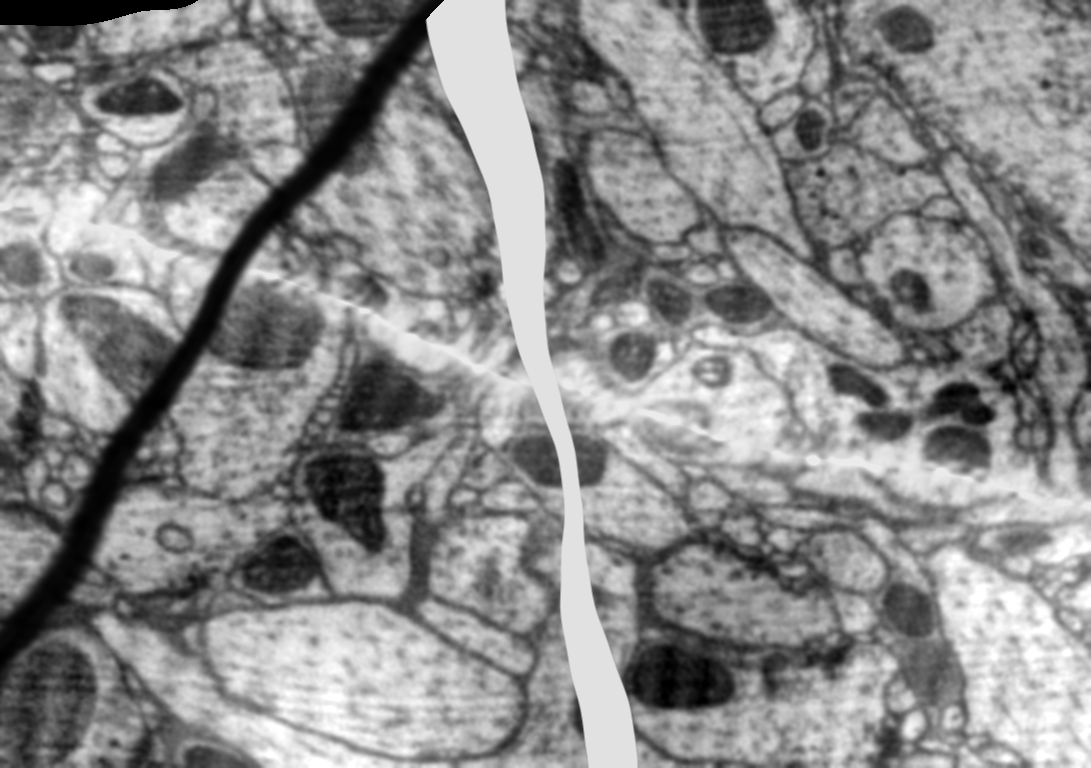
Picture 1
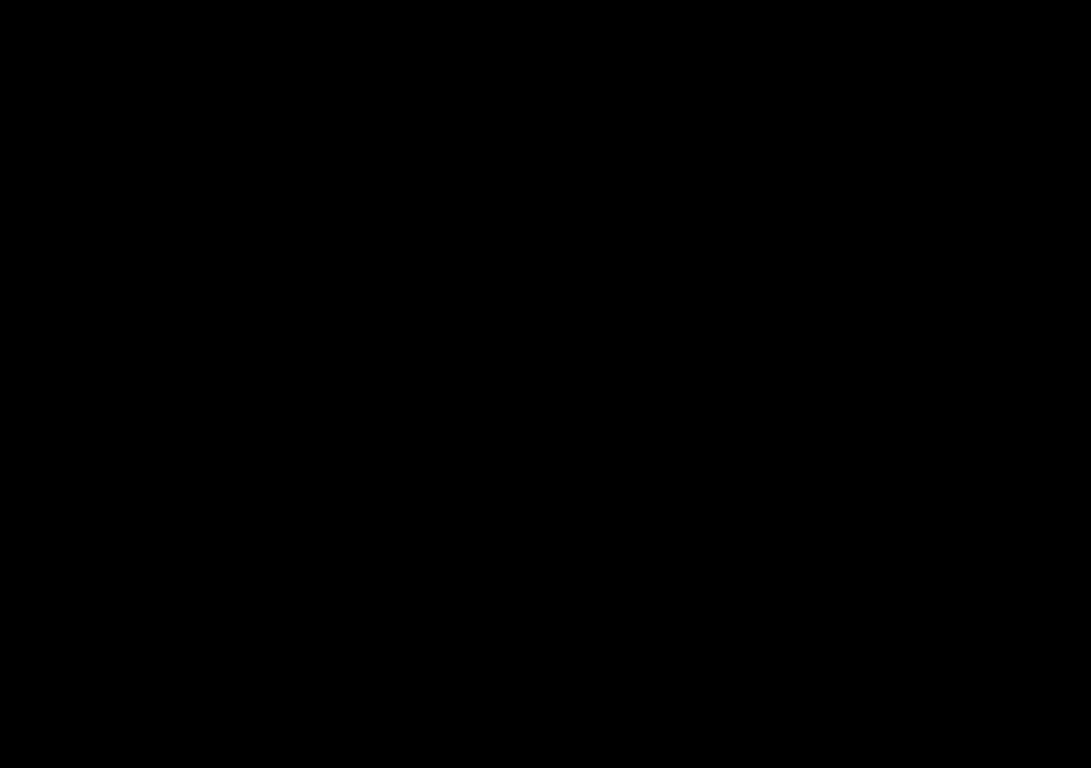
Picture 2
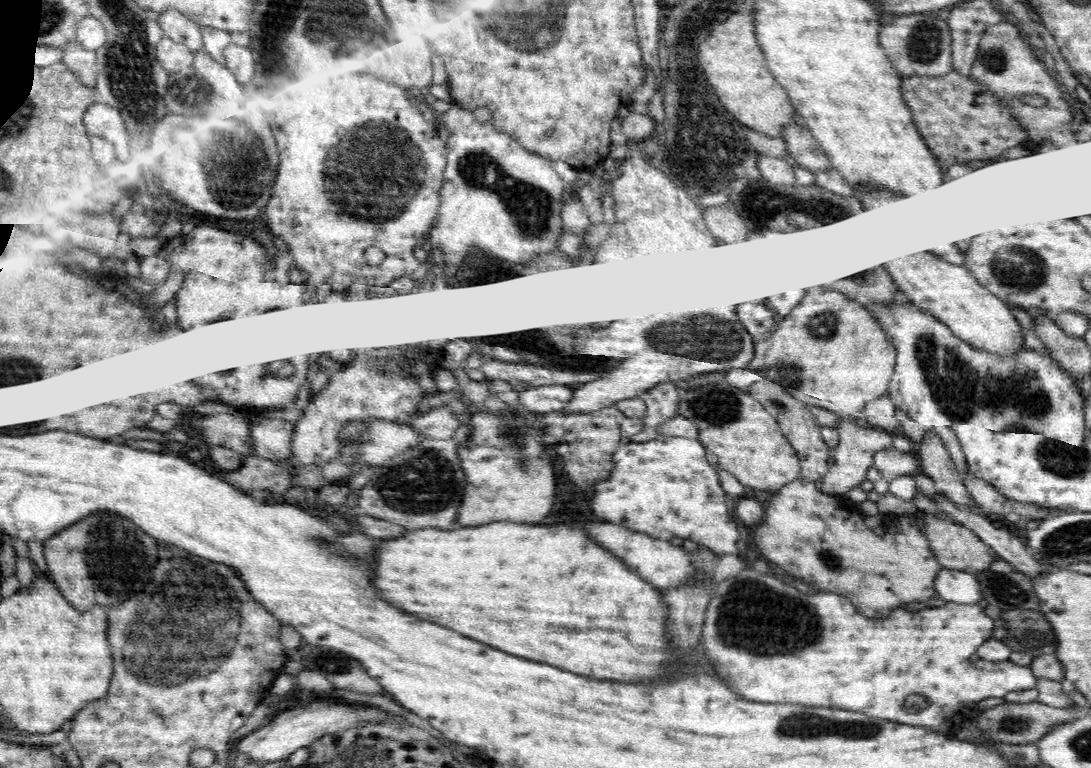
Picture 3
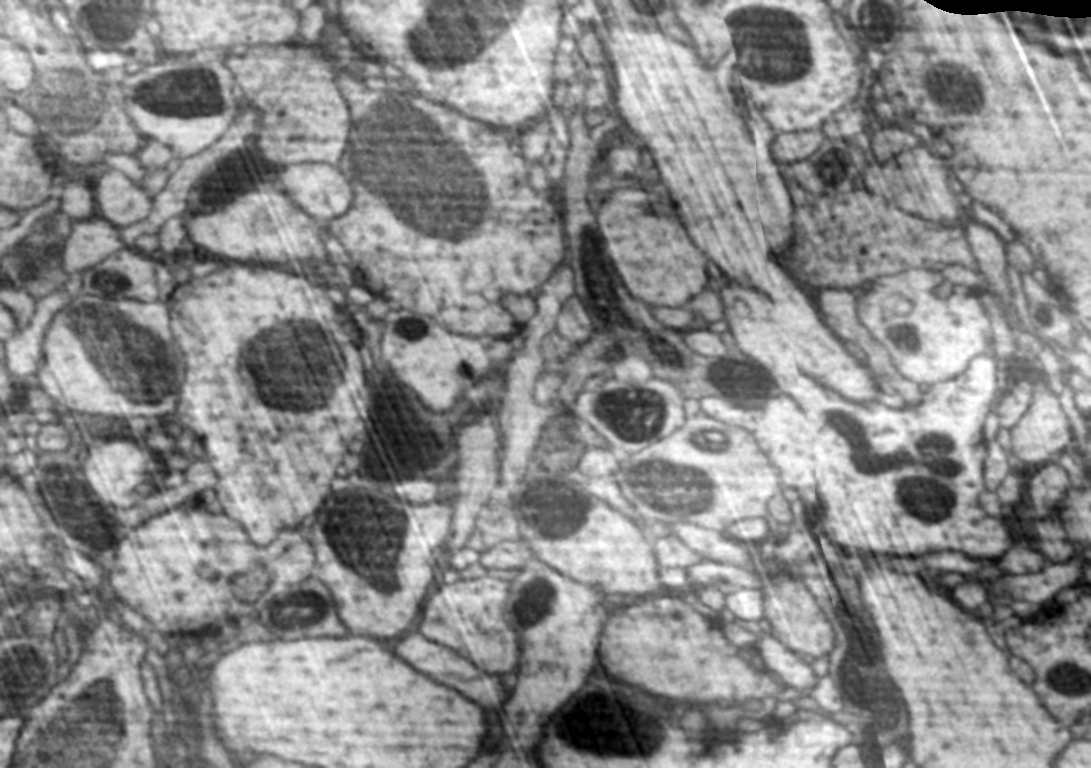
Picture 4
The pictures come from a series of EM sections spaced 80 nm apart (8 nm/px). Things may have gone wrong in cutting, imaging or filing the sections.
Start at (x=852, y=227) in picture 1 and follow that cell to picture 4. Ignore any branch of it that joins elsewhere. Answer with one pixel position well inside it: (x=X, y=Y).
(x=843, y=241)

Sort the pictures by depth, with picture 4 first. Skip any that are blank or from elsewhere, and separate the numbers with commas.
4, 1, 3

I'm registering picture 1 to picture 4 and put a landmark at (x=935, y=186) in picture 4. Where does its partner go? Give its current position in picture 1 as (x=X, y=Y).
(x=896, y=125)

